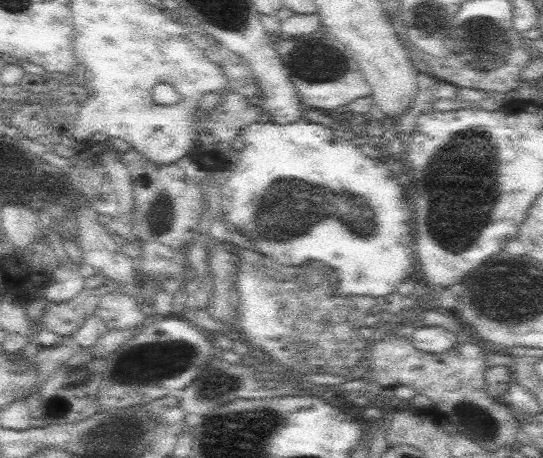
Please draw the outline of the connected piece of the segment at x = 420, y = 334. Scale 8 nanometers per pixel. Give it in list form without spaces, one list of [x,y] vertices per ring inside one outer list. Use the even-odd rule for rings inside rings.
[[[432,326],[416,329],[410,337],[415,348],[430,354],[439,354],[456,347],[459,339],[463,338],[446,328]]]

